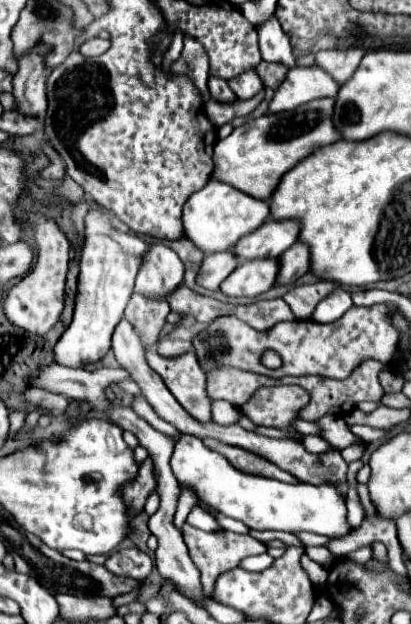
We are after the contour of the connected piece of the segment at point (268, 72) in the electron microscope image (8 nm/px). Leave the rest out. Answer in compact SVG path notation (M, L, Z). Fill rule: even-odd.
M261 62L257 68L257 74L261 76L261 80L263 80L263 84L265 86L269 86L269 88L277 88L283 80L285 80L285 76L287 76L287 66L279 66L279 64L269 64L269 62Z

